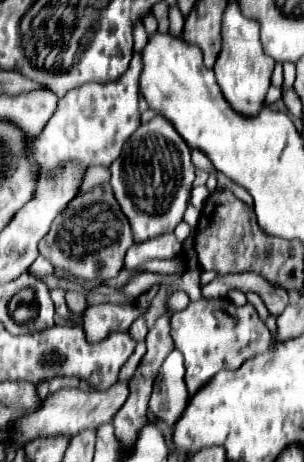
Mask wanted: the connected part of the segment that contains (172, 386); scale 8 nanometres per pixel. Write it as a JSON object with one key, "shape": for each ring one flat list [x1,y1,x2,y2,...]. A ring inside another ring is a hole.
{"shape":[[174,350,162,364,158,378,154,382,150,412,172,428,186,410,188,400,190,394,184,384,184,360,182,354]]}

